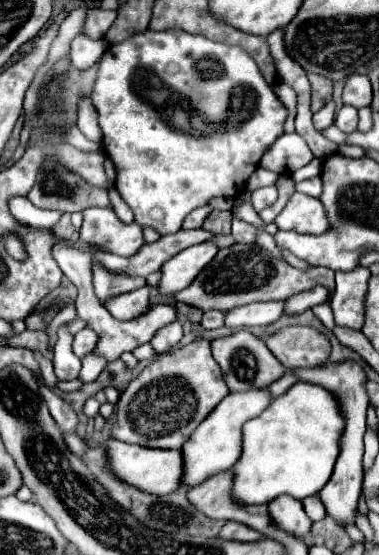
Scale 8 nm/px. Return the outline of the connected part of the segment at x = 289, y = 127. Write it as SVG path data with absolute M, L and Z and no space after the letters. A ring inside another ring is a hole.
M277 84L277 86L275 86L275 94L277 94L279 100L289 108L289 116L287 116L287 122L285 122L285 130L287 130L287 132L295 132L295 128L293 128L293 120L295 120L297 94L295 94L287 84Z

